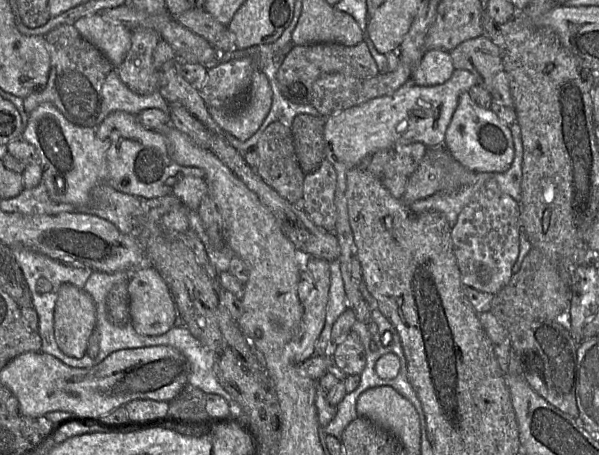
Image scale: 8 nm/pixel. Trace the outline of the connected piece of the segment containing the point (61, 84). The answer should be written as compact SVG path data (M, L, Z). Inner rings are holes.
M74 25L58 26L49 31L44 38L50 55L49 77L47 84L42 91L23 98L23 105L27 117L28 114L40 104L49 102L52 103L71 123L79 127L96 130L101 123L99 121L99 113L102 106L102 86L107 75L113 70L111 63L98 48L80 35Z

